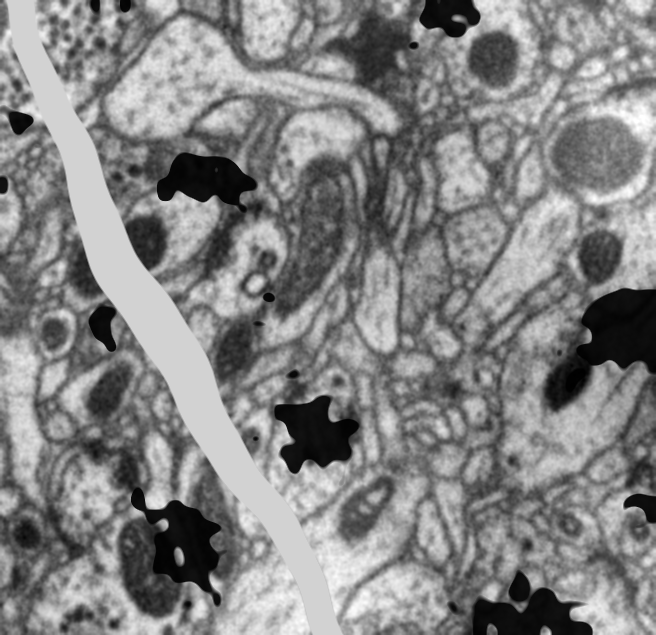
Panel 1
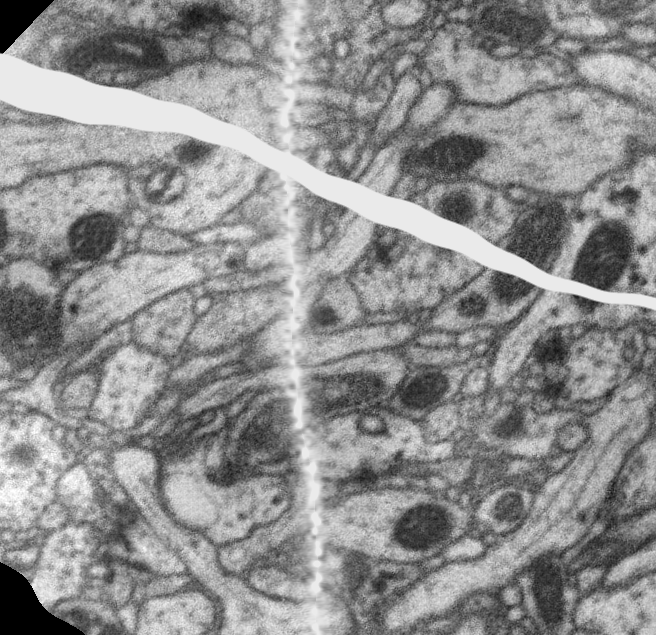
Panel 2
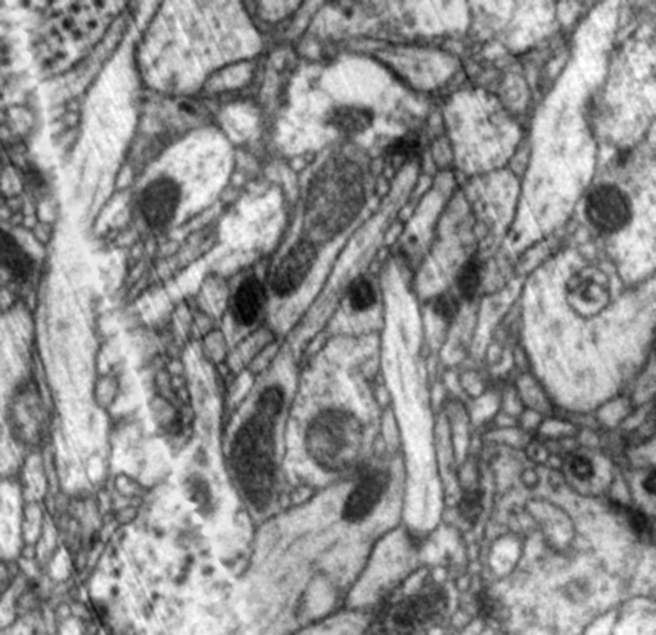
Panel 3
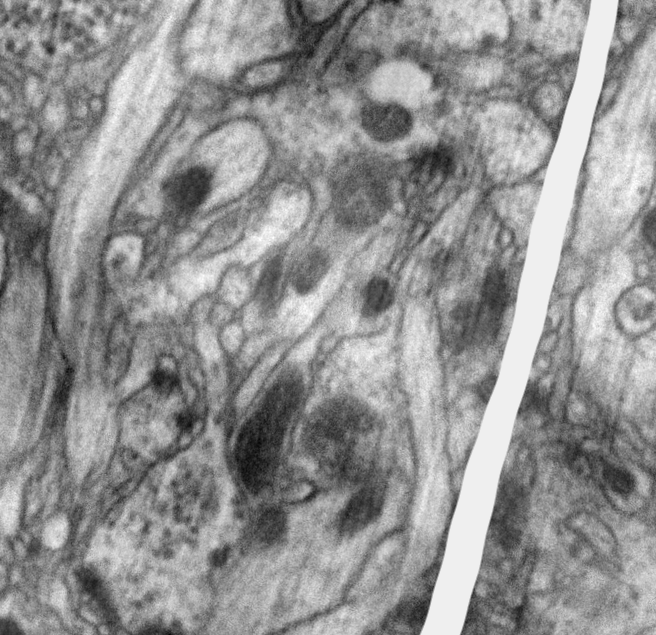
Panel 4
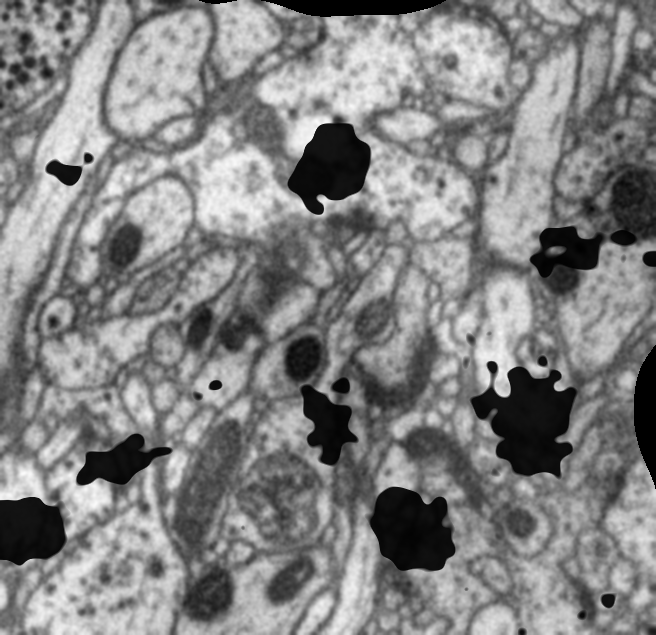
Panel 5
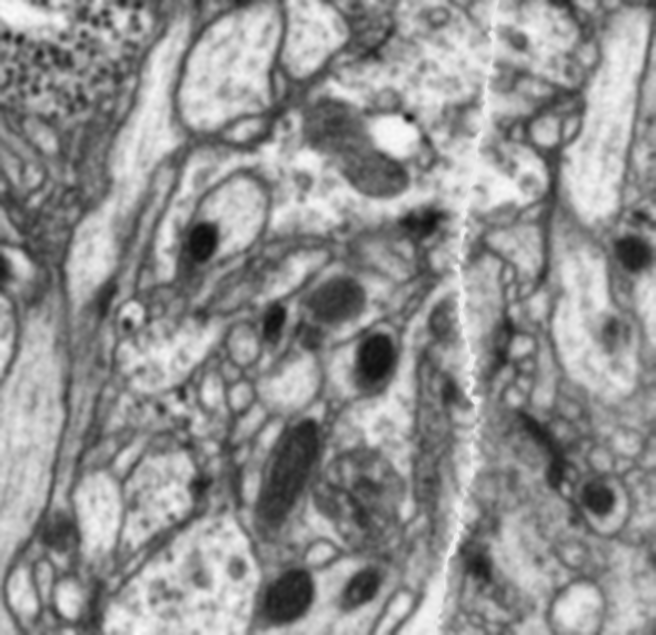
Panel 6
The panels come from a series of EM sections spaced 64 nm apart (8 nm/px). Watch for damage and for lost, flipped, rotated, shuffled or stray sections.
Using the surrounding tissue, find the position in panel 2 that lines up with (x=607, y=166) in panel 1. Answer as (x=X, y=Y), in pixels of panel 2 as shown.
(x=24, y=299)

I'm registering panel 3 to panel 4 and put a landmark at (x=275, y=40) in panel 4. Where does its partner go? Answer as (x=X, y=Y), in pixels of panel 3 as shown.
(x=234, y=43)

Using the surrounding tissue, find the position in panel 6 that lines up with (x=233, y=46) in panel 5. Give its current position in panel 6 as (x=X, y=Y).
(x=301, y=45)

